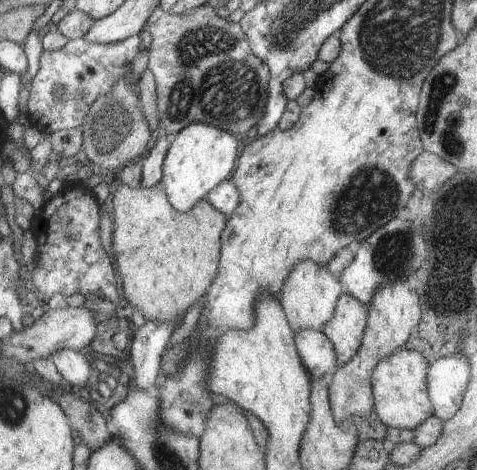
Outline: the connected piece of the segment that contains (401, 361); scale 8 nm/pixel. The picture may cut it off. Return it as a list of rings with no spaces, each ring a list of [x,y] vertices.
[[[398,349],[388,357],[382,357],[372,371],[372,397],[374,413],[386,427],[404,427],[414,431],[414,445],[426,449],[434,445],[442,431],[442,421],[434,417],[430,397],[426,397],[426,361],[416,351]]]

